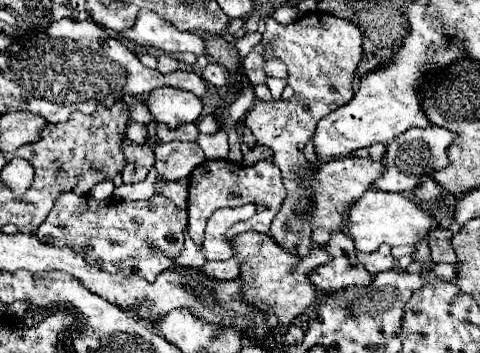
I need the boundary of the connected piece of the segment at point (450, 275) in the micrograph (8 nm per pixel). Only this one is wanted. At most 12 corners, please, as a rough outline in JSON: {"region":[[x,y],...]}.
{"region":[[436,263],[430,269],[434,279],[452,283],[456,265]]}

